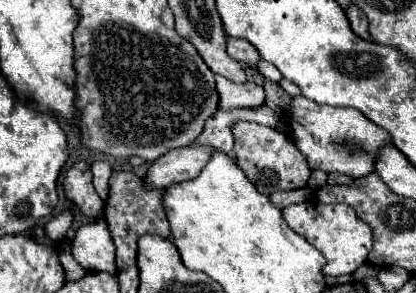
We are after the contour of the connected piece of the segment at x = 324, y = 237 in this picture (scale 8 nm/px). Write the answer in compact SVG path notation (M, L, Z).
M306 201L300 205L290 205L282 213L284 213L286 223L326 257L326 265L322 269L324 275L354 273L360 265L366 263L370 245L372 245L370 225L366 225L354 213L354 209L350 209L350 205L344 205L344 203L324 205L320 201Z

